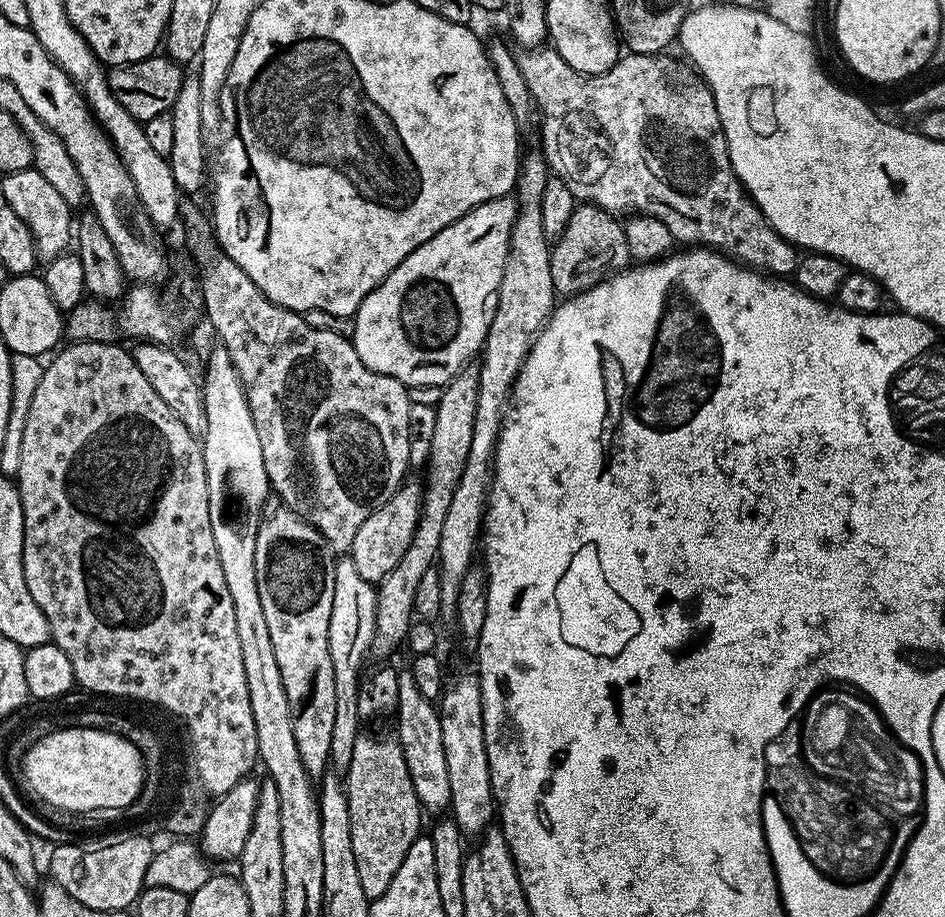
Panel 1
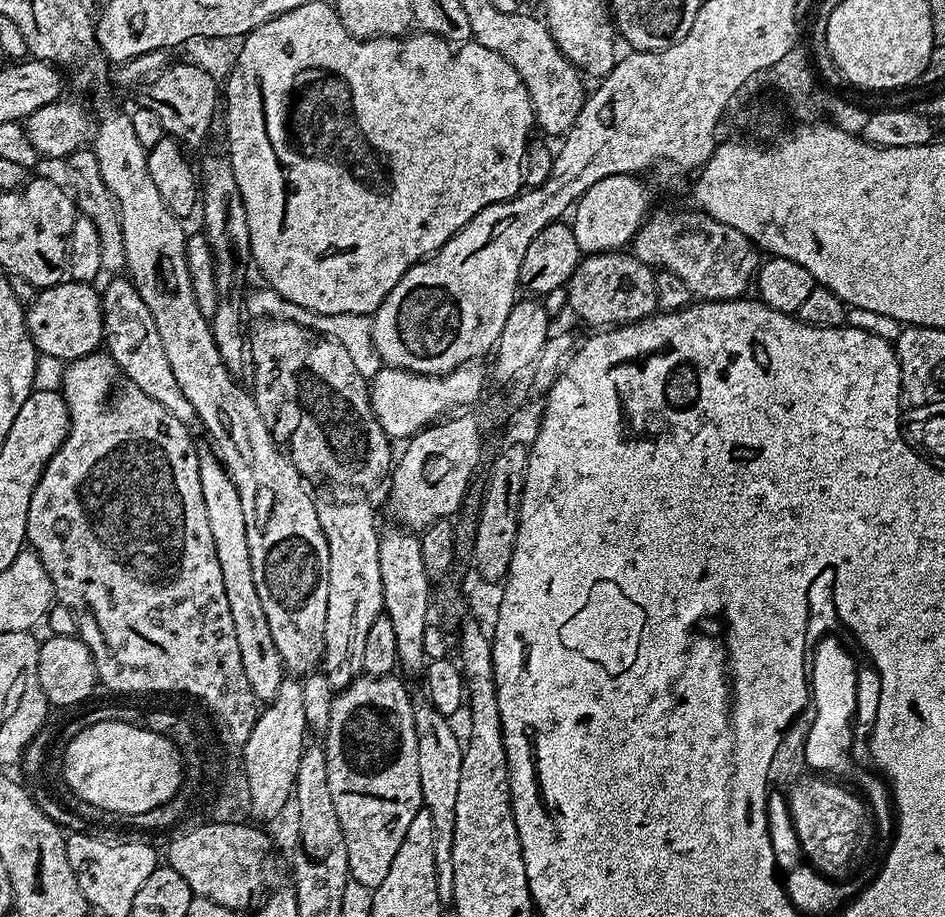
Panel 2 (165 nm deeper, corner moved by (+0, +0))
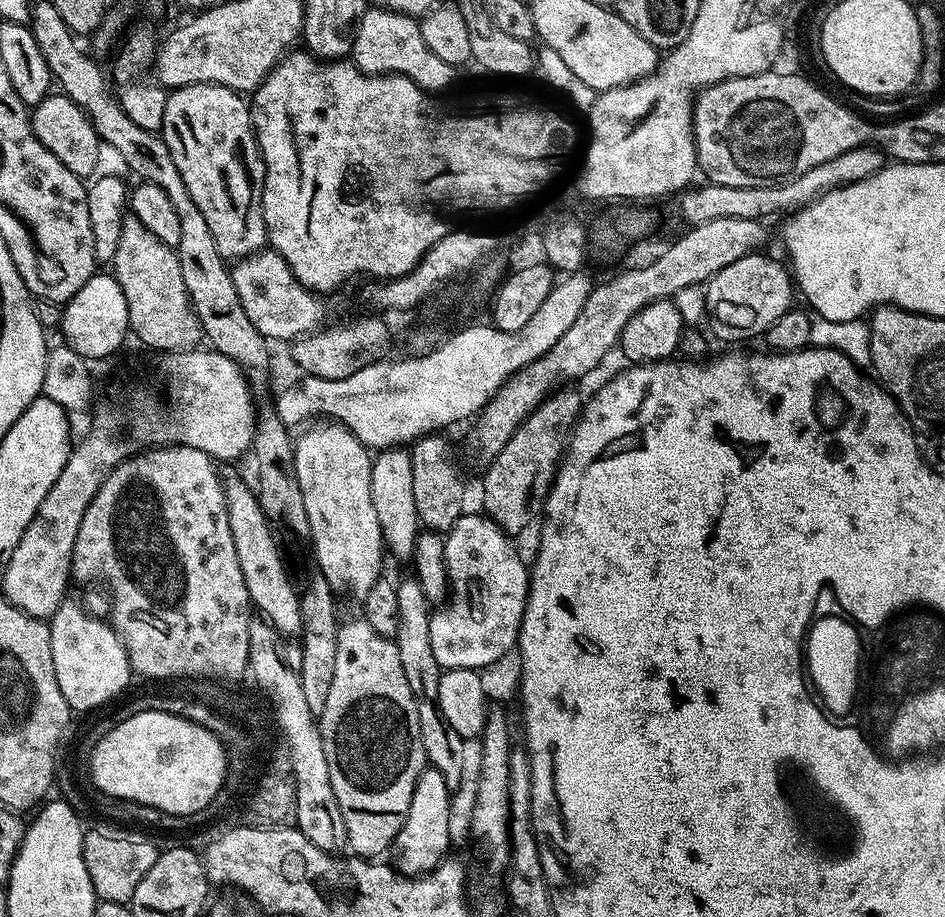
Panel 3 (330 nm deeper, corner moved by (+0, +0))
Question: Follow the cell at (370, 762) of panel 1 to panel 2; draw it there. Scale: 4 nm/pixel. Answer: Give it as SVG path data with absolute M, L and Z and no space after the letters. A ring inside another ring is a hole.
M361 675L346 688L333 695L330 706L328 731L323 733L322 743L326 754L326 774L330 774L330 795L334 797L334 810L338 810L338 822L342 822L342 834L346 838L346 858L350 858L349 877L367 890L382 886L402 838L422 807L422 786L418 782L418 738L412 713L413 697L408 697L404 684L395 675Z

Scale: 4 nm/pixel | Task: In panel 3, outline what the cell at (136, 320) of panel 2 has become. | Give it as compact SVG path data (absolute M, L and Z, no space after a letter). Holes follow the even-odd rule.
M226 471L222 479L230 518L230 532L234 534L234 548L238 553L238 564L242 566L242 578L246 578L248 599L258 609L259 615L267 620L281 637L299 637L302 626L300 592L288 577L284 556L272 537L273 525L264 515L253 485L249 481L247 484L238 473Z

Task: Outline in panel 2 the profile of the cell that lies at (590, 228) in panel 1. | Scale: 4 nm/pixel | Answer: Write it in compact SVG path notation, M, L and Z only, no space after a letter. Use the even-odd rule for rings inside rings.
M624 250L585 255L566 285L569 309L579 306L580 292L584 292L584 316L590 323L596 324L592 326L632 324L657 311L656 272Z

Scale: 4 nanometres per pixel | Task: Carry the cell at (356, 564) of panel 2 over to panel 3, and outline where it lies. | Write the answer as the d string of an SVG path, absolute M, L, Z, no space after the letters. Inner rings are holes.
M316 423L301 440L299 437L295 441L294 454L294 472L302 490L302 502L306 502L306 518L310 518L308 536L312 540L312 552L320 567L319 575L326 578L333 593L349 592L362 598L382 578L380 567L386 557L382 526L378 526L378 514L370 498L373 457L343 424Z

